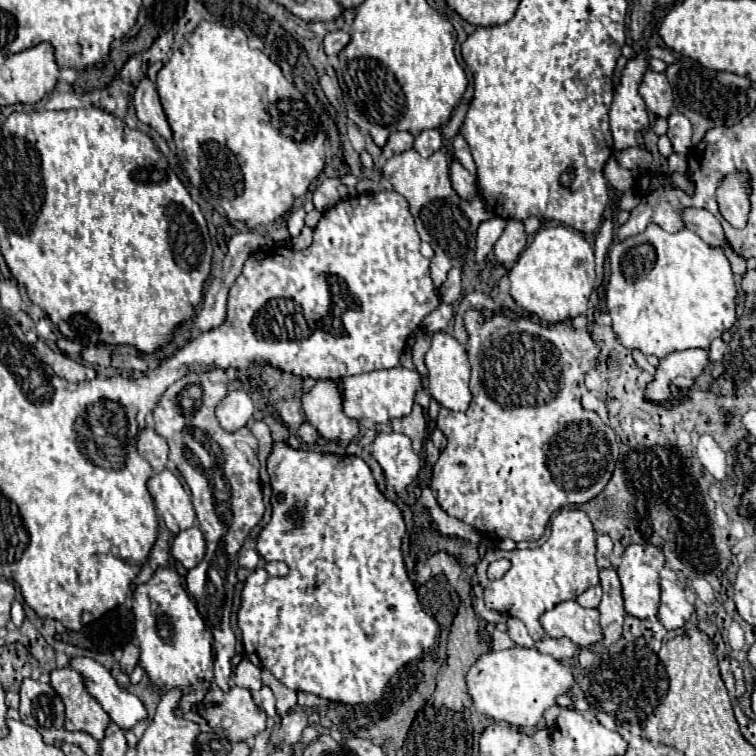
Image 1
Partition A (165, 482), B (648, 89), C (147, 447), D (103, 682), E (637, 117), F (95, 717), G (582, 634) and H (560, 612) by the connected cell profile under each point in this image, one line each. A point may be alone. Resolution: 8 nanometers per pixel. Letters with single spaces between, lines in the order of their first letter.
A
B
C
D
E
F
G H

